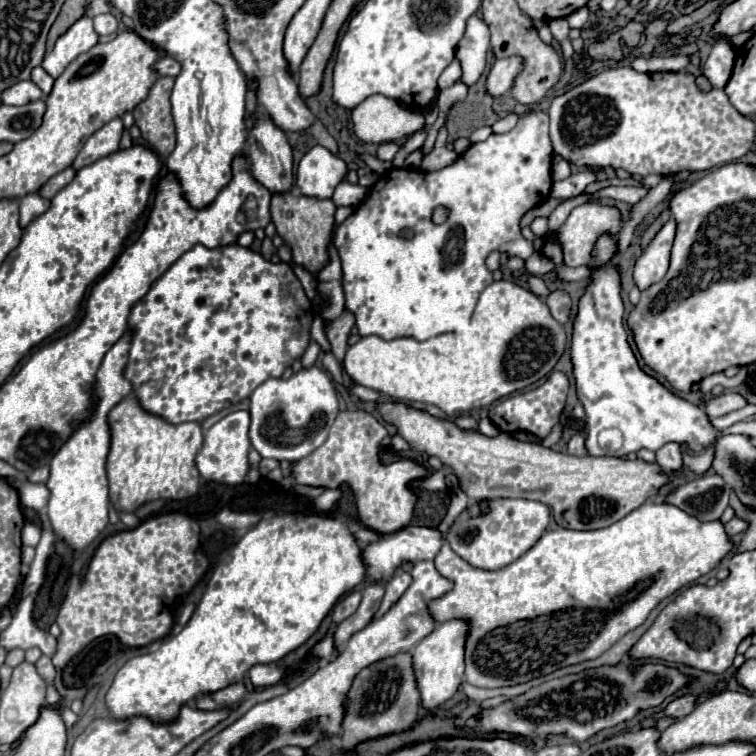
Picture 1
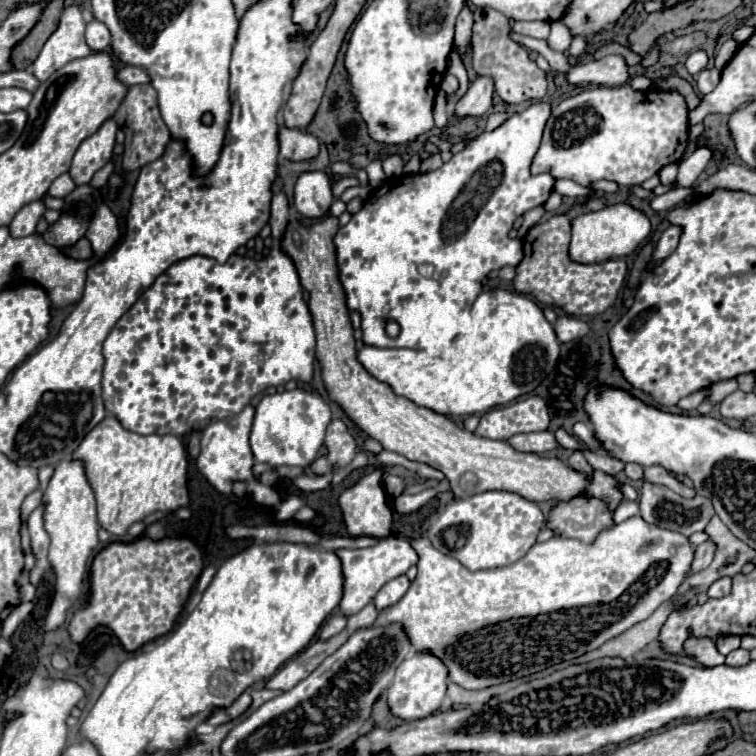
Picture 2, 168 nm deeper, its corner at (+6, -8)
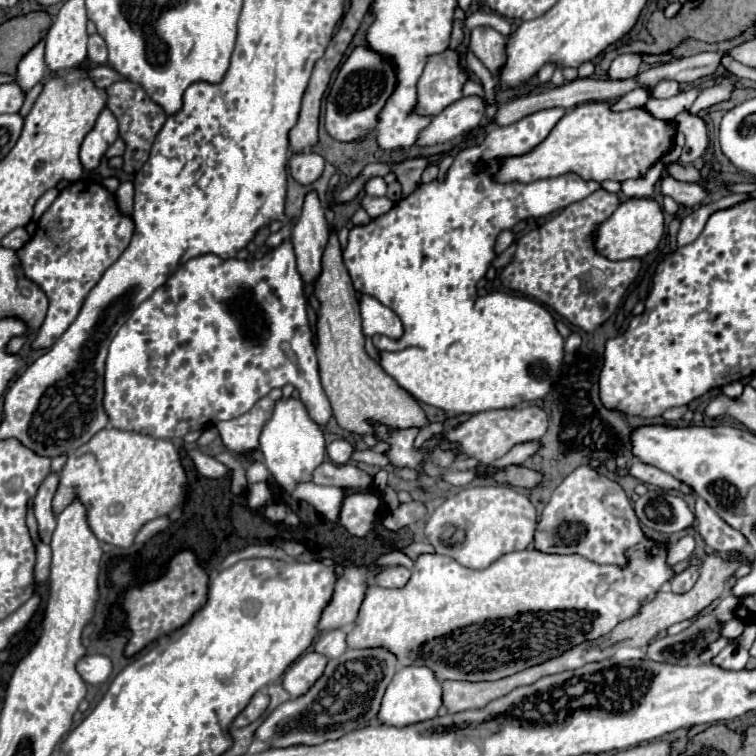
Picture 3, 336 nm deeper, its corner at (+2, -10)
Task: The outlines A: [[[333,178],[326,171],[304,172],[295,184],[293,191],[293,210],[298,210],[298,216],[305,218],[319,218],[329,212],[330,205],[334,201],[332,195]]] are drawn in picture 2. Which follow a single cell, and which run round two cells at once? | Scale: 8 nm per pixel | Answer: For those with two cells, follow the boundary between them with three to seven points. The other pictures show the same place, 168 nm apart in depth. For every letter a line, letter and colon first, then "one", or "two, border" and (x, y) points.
A: one

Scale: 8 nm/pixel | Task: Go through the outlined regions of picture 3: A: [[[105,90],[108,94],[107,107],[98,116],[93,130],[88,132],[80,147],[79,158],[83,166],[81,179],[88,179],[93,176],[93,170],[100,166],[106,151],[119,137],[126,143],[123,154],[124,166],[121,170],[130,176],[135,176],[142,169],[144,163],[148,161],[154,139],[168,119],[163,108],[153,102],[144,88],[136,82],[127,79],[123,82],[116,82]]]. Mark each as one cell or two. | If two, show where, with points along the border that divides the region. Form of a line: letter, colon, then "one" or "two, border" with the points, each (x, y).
A: two, border (107, 106), (117, 121), (119, 136)

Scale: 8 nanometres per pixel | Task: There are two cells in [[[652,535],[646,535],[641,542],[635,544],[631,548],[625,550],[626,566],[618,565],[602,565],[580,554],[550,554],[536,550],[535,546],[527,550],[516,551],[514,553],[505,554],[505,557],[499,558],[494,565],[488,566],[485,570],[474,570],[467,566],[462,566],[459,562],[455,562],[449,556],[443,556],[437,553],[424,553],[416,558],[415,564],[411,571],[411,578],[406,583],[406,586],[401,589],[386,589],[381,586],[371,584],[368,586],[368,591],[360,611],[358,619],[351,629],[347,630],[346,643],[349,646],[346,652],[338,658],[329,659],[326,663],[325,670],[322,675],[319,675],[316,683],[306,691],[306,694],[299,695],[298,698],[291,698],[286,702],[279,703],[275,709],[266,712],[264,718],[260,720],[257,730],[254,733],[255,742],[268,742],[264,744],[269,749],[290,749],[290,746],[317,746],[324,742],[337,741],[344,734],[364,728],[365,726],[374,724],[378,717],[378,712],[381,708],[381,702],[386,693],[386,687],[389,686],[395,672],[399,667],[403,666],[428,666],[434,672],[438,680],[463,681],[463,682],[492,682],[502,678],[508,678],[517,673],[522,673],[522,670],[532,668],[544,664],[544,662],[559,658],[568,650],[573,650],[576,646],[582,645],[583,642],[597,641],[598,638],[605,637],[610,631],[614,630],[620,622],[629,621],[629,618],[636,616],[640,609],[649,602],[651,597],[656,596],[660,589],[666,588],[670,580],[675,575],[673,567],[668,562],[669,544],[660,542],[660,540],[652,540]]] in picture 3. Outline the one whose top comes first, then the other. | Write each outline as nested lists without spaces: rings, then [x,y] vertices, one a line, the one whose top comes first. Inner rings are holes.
[[[646,535],[641,542],[625,550],[626,566],[602,565],[580,554],[550,554],[536,550],[535,546],[527,550],[516,551],[505,554],[505,557],[499,558],[494,565],[488,566],[485,570],[474,570],[467,566],[462,566],[455,562],[449,556],[443,556],[437,553],[424,553],[416,558],[415,564],[411,571],[411,578],[406,586],[401,589],[386,589],[381,586],[371,584],[360,611],[358,619],[351,629],[347,630],[346,643],[350,648],[360,649],[363,647],[385,647],[395,654],[398,658],[399,667],[403,666],[428,666],[434,672],[438,680],[463,681],[463,682],[492,682],[502,678],[508,678],[522,670],[544,664],[544,662],[559,658],[568,650],[573,650],[576,646],[582,645],[583,642],[597,641],[598,638],[605,637],[610,631],[614,630],[620,622],[629,621],[629,618],[636,616],[640,609],[649,602],[651,597],[656,596],[660,589],[666,588],[670,580],[675,575],[673,567],[668,562],[669,544],[652,540],[652,535]]]
[[[348,647],[346,652],[338,658],[329,659],[325,670],[319,675],[316,683],[298,698],[291,698],[279,703],[275,709],[266,712],[260,720],[254,733],[255,742],[264,744],[269,749],[290,749],[290,746],[317,746],[324,742],[337,741],[344,734],[374,724],[381,708],[381,702],[395,672],[399,669],[398,658],[385,647],[363,647],[353,649]]]

